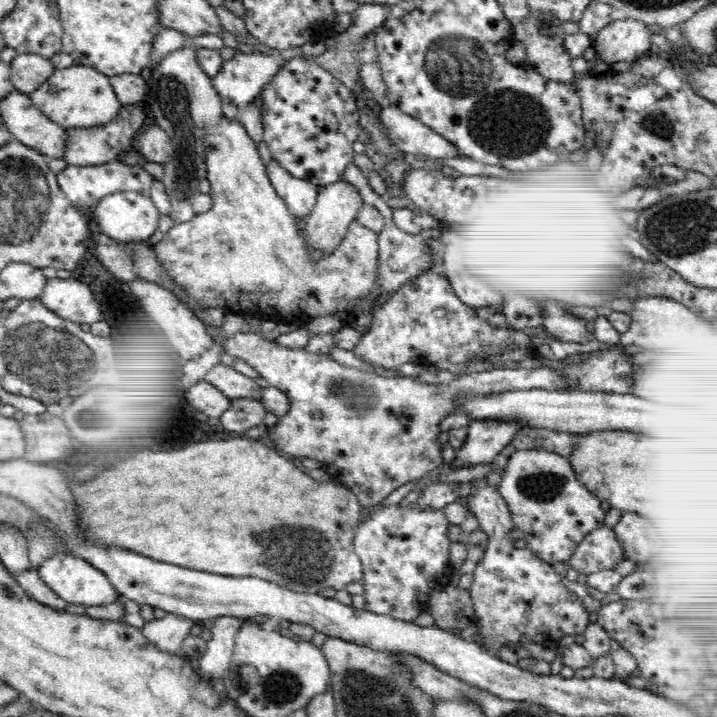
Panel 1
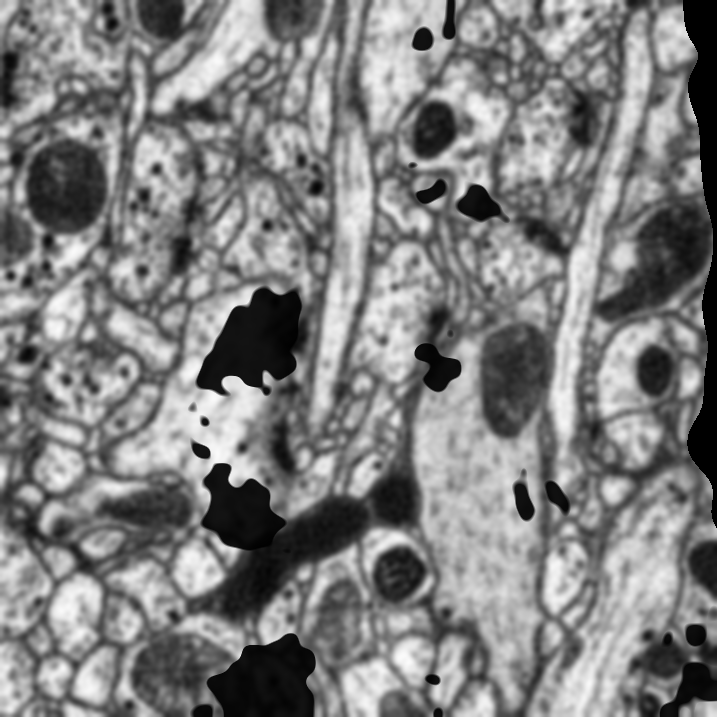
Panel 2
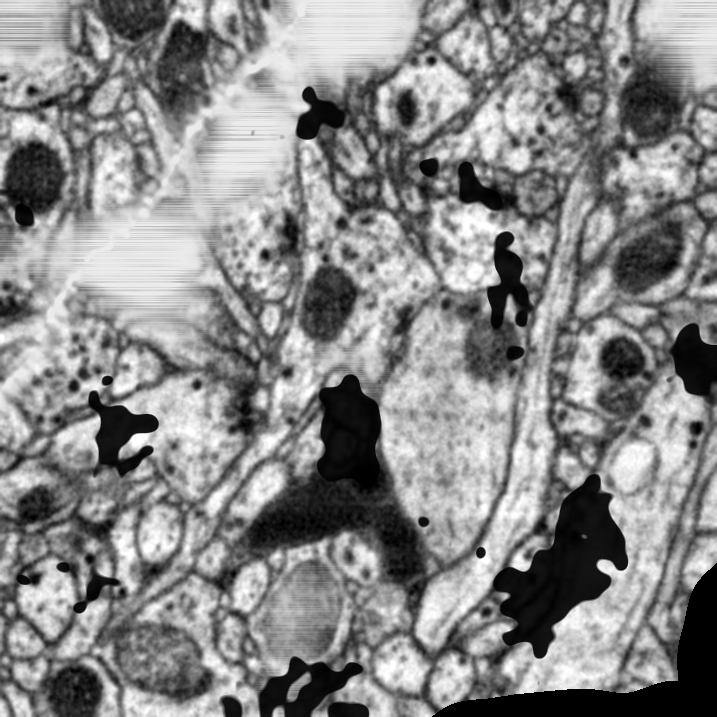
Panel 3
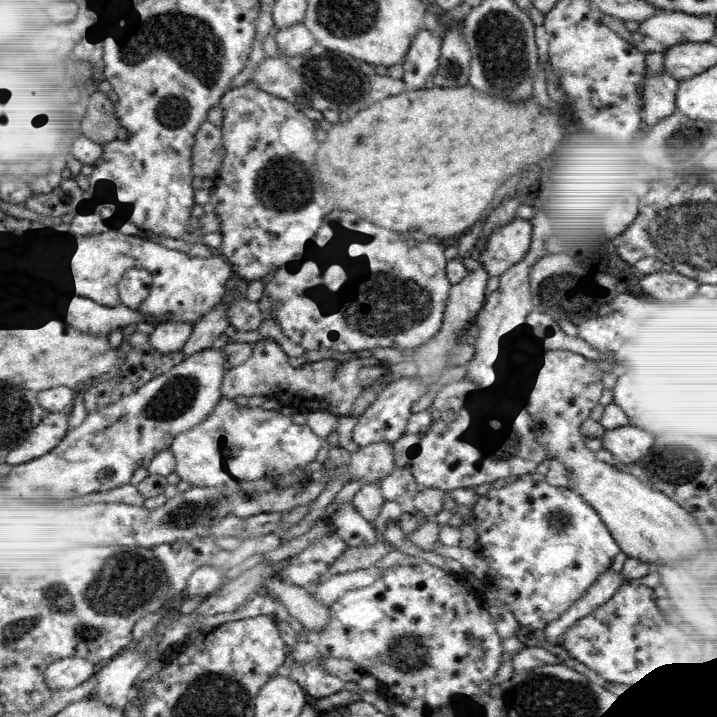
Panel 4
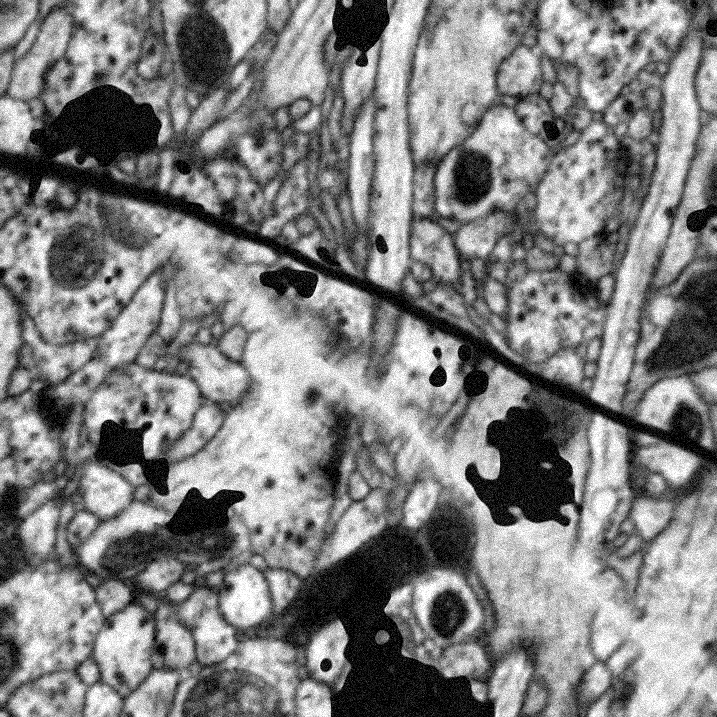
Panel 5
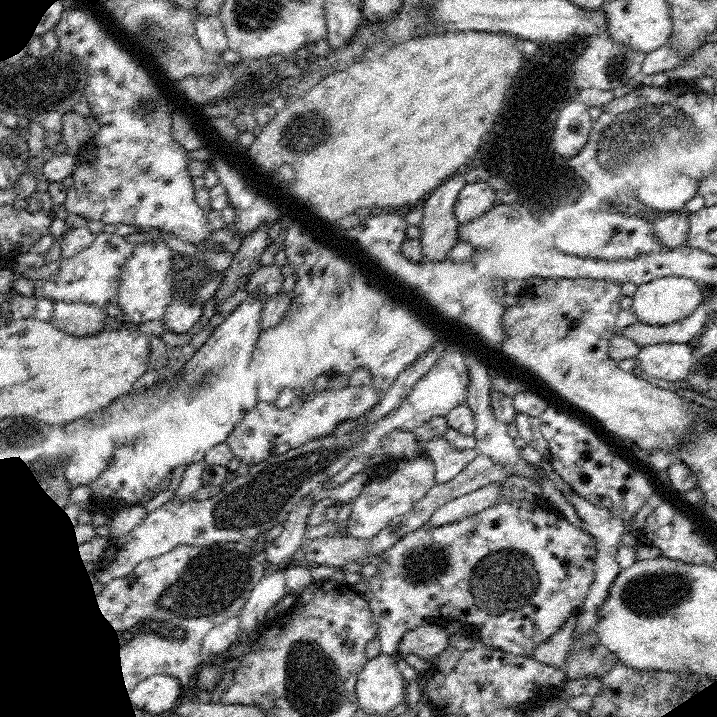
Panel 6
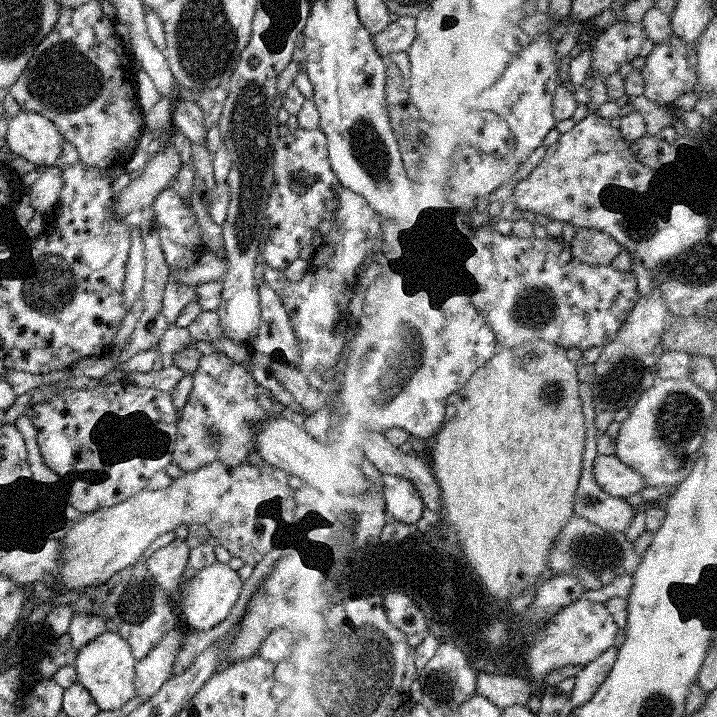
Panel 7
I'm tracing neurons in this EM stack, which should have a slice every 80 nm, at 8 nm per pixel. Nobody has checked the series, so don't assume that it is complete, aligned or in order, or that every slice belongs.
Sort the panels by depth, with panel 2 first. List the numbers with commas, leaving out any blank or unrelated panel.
2, 5, 1, 3, 6, 7, 4

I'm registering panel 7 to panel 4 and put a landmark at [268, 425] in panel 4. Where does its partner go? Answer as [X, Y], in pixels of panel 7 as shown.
[306, 227]

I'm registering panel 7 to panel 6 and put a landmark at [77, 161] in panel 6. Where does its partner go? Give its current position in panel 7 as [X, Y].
[632, 141]

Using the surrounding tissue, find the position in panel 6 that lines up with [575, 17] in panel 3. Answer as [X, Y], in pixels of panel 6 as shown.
[9, 193]

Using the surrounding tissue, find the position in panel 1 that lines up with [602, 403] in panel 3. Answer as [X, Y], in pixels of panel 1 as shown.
[236, 660]

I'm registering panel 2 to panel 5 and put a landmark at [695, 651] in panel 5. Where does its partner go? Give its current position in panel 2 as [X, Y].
[653, 618]

